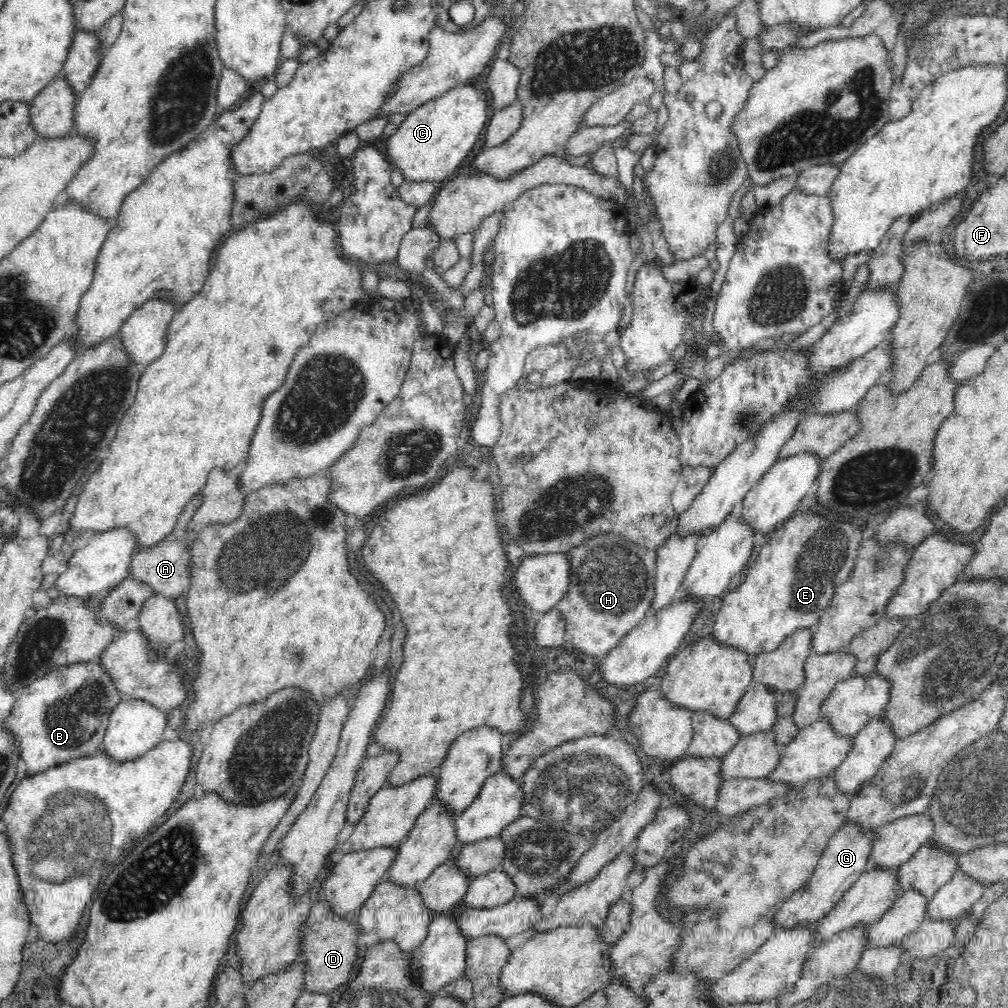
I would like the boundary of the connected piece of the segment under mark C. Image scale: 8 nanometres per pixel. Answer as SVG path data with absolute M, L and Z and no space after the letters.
M468 83L451 88L407 115L397 132L384 142L389 161L398 164L404 179L416 182L428 180L441 185L462 166L474 144L480 140L488 120L488 97L483 90Z

